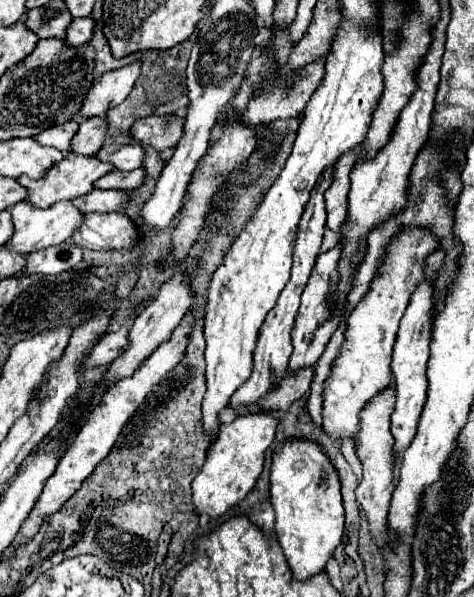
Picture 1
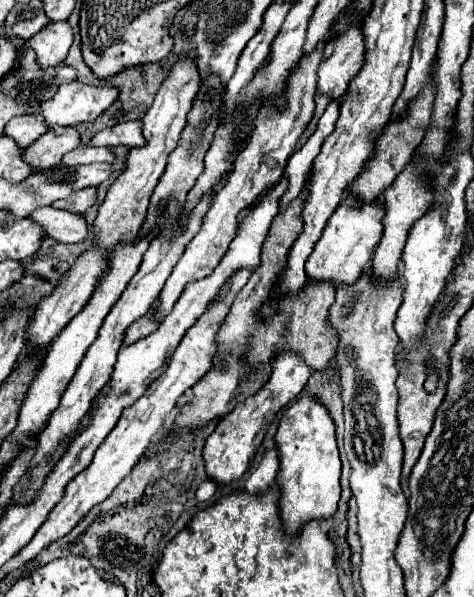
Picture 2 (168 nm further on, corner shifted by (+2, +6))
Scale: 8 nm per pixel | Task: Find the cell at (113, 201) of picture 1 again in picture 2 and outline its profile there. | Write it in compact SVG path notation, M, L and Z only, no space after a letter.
M86 187L86 189L74 191L68 199L56 201L52 207L64 209L64 211L72 211L72 213L84 213L94 201L96 201L96 189L94 187Z

